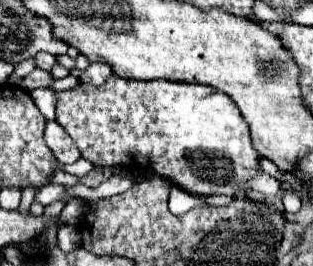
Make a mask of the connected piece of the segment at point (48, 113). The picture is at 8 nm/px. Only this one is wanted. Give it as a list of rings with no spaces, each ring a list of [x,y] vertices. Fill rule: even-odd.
[[[36,89],[30,93],[36,107],[40,109],[40,113],[46,117],[46,119],[54,119],[54,109],[56,109],[56,97],[54,97],[54,91],[52,89]]]

